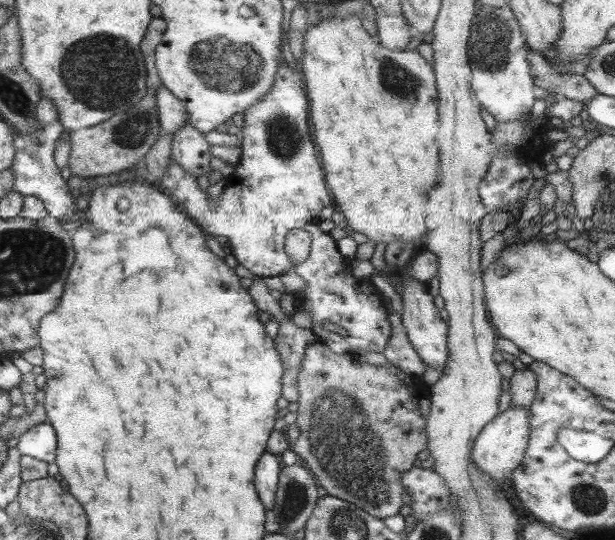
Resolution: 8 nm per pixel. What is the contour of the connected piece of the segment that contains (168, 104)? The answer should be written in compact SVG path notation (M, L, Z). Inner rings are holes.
M162 84L156 90L157 112L160 112L161 128L173 136L189 122L184 104L175 98Z

